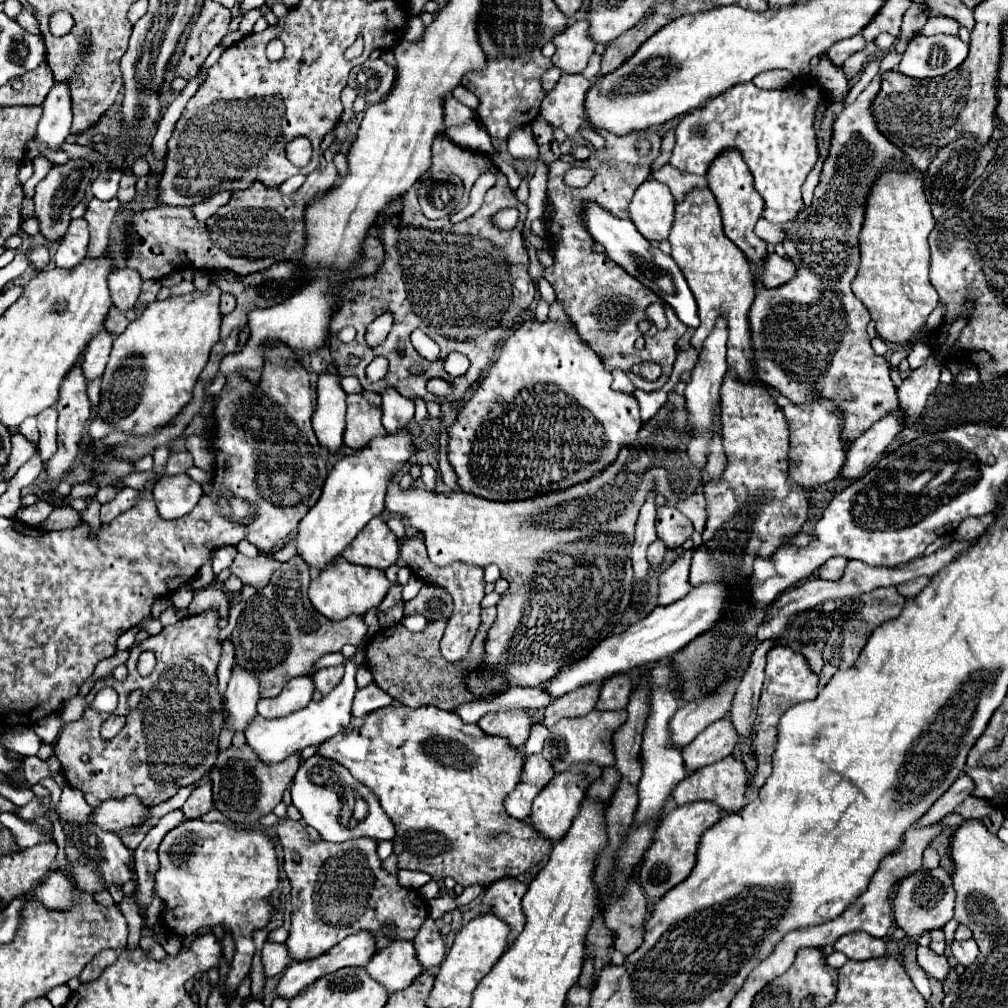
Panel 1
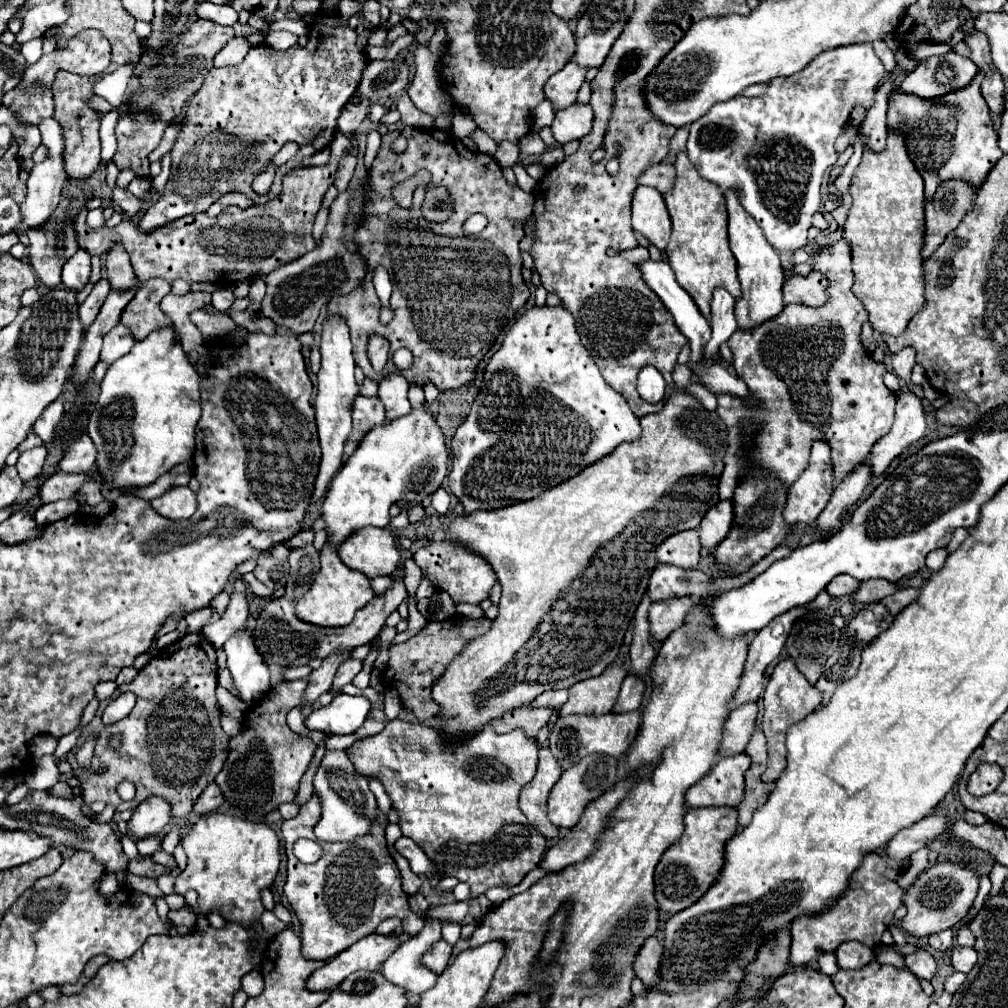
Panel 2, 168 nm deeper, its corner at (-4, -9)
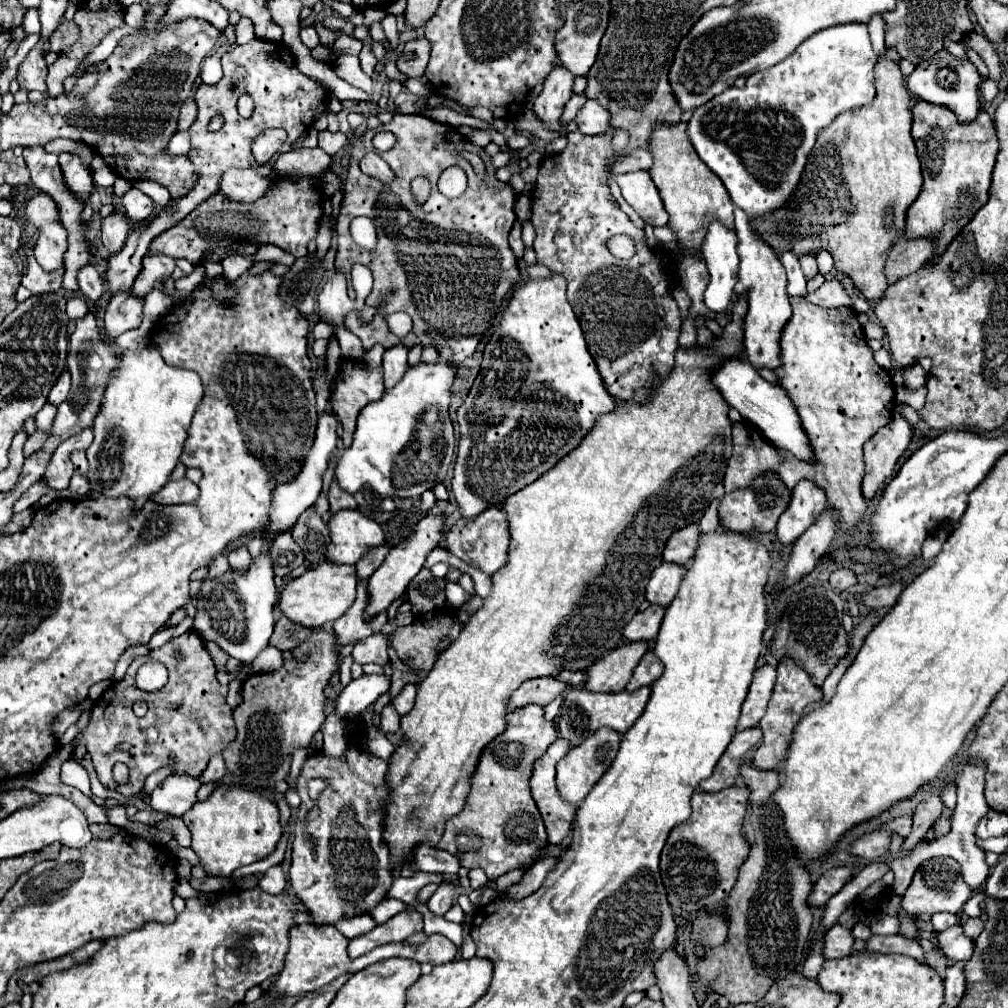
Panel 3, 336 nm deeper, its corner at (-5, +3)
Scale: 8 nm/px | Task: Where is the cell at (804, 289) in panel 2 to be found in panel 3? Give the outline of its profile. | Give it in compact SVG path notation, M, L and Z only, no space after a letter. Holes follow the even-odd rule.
M837 278L825 280L825 284L817 292L807 294L805 300L813 302L817 306L823 306L823 308L841 308L841 306L843 308L853 308L853 300L843 290L843 286L841 286L841 282Z

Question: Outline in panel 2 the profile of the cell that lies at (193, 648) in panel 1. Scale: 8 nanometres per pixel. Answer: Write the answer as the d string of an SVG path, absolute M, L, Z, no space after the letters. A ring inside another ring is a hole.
M186 634L170 648L154 656L130 684L118 686L118 694L136 694L136 706L116 724L106 726L102 722L102 714L96 714L94 720L84 726L80 736L82 742L86 742L92 732L98 732L92 770L82 770L74 758L80 744L76 744L66 756L74 778L80 782L84 802L112 804L116 812L124 812L134 810L150 796L158 796L170 802L172 818L186 818L196 798L210 782L214 782L228 756L230 738L220 726L220 708L214 696L218 686L216 672L218 664L214 646L206 640L204 634ZM116 732L122 734L124 740L120 750L112 752L108 748L108 738ZM102 766L106 770L98 772ZM124 780L136 786L136 796L130 802L124 802L116 792L116 786Z

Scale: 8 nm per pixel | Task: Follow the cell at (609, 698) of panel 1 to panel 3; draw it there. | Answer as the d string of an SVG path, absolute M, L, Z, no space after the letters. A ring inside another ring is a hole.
M649 650L649 652L641 658L639 666L635 668L631 682L627 684L627 690L633 692L633 690L637 690L637 688L641 688L641 686L645 686L645 684L653 684L661 674L663 674L663 664L661 664L661 660L657 660L657 656Z

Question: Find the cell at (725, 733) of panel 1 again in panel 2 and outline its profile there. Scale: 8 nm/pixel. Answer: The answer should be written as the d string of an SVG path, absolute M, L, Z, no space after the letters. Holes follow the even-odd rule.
M754 702L744 704L736 708L724 722L724 732L722 732L722 742L718 748L720 756L732 756L744 752L752 730L754 730L754 720L758 714L758 706Z

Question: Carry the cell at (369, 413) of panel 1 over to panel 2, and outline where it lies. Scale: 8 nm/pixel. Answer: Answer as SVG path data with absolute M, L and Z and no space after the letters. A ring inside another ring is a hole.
M358 394L352 408L352 432L348 442L344 444L344 452L352 456L360 440L368 434L368 430L384 422L386 422L386 414L384 414L382 402L378 398L364 398L362 394Z

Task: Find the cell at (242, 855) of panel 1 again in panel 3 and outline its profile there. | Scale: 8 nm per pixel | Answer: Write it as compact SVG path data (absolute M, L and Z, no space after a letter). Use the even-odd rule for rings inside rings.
M217 786L207 800L197 802L183 816L183 822L193 834L191 848L201 858L209 876L229 876L233 868L263 860L275 850L281 838L279 808L275 802L245 786Z

